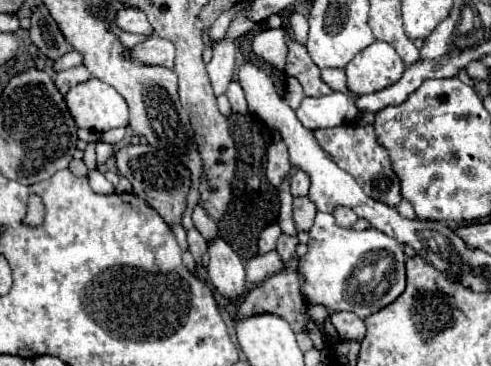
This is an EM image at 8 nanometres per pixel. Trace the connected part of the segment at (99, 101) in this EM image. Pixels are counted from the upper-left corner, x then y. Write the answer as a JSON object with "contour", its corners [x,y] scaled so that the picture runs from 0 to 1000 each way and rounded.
{"contour":[[[202,216],[145,238],[132,270],[157,347],[210,363],[263,336],[263,298],[251,260]]]}

